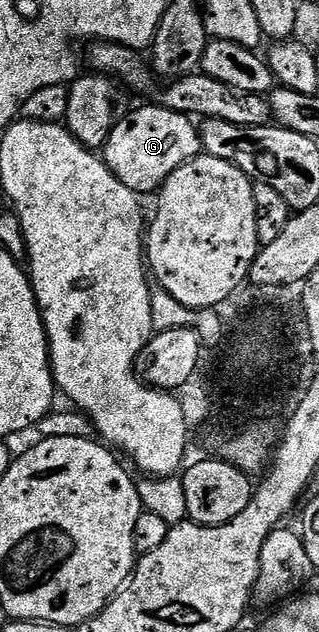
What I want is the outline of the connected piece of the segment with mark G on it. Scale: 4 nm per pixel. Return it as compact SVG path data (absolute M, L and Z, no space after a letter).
M163 106L133 107L127 116L121 118L118 126L114 126L110 138L104 143L102 159L122 186L137 194L145 194L155 193L174 170L201 152L200 129L189 117Z

